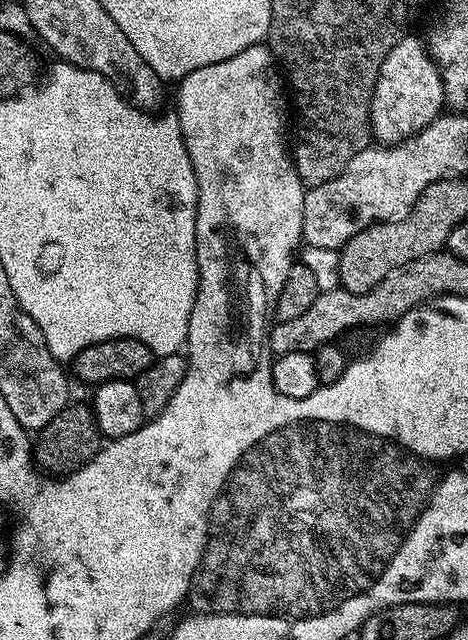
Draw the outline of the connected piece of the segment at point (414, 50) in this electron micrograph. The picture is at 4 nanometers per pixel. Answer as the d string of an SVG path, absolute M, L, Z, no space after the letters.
M413 32L406 33L399 44L391 48L387 60L383 60L383 68L379 68L379 80L371 100L373 138L381 144L406 142L427 128L427 124L438 118L446 106L441 70L429 53L426 39L416 38Z

